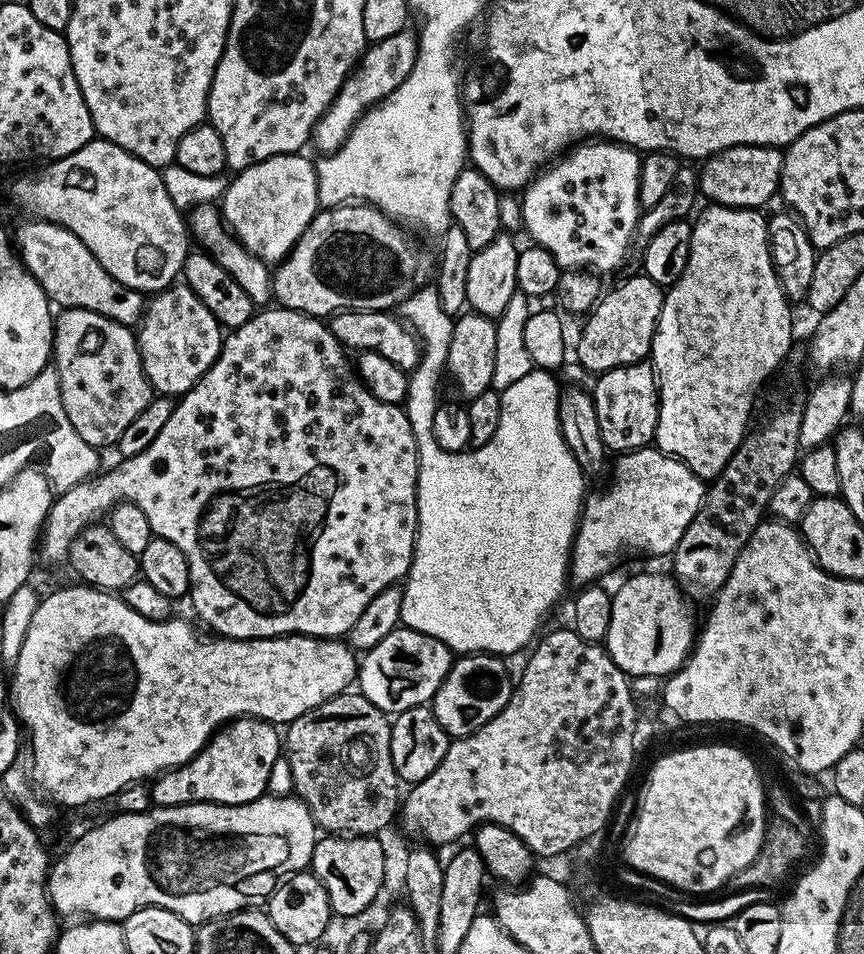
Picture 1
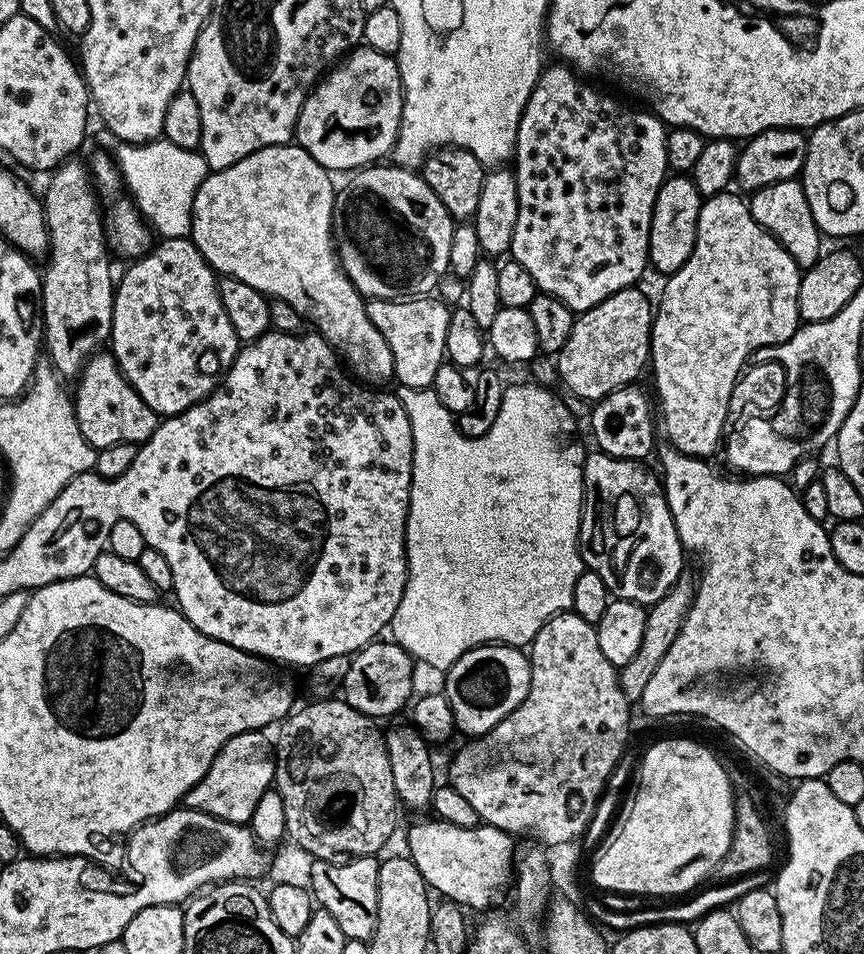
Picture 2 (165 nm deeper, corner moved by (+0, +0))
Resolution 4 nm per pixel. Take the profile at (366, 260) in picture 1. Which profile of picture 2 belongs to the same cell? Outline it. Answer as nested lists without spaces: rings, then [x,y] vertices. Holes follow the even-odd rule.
[[[380,162],[375,166],[368,166],[363,169],[348,185],[342,187],[336,193],[336,205],[332,211],[332,239],[336,246],[336,259],[340,262],[340,268],[350,278],[350,282],[360,291],[361,296],[368,300],[403,300],[405,298],[415,298],[417,296],[427,296],[435,293],[435,288],[439,286],[440,279],[449,271],[450,264],[450,244],[451,234],[454,227],[452,215],[442,206],[442,201],[438,199],[438,194],[430,190],[430,186],[425,182],[423,175],[419,171],[410,168],[401,168],[395,162]]]

